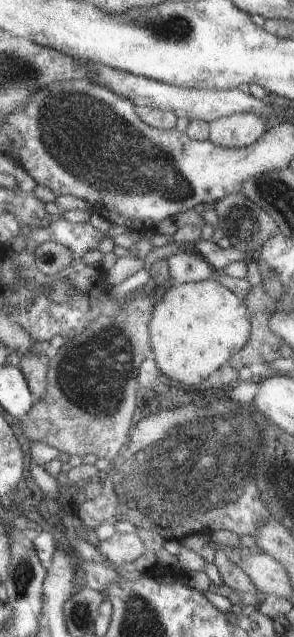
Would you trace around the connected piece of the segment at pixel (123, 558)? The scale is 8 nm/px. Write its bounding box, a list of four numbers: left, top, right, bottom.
[94,532,148,568]

